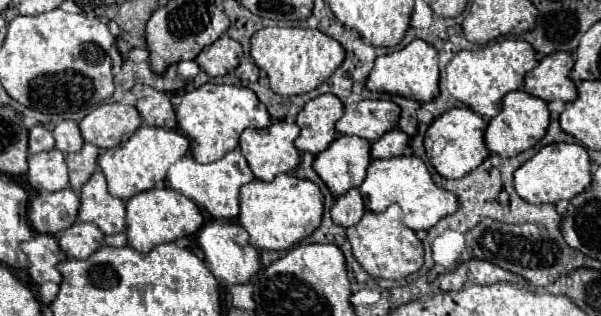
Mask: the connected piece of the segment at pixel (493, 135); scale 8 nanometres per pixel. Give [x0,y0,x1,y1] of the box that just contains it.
[483,89,549,157]

